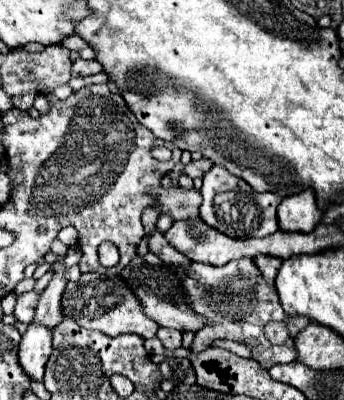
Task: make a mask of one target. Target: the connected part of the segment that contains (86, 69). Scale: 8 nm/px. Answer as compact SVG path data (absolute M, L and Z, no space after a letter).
M83 58L75 60L75 62L73 62L73 68L71 68L73 76L89 76L89 74L99 74L101 70L103 70L103 68L101 68L101 64L99 64L97 60L83 60Z

